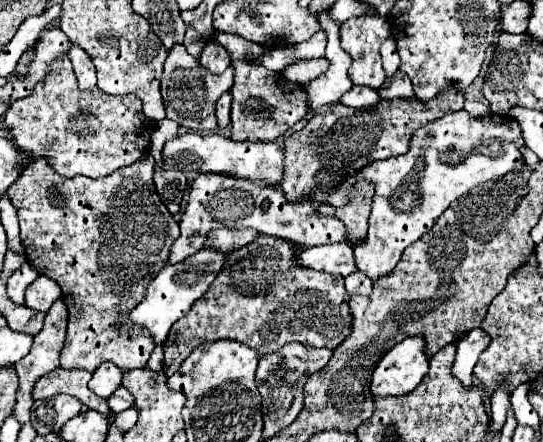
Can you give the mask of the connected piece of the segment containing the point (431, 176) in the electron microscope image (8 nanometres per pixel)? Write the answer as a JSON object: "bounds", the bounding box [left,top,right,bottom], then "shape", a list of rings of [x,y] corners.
{"bounds":[313,110,525,280],"shape":[[[465,110],[453,112],[415,130],[409,150],[403,156],[375,160],[361,168],[361,172],[355,176],[331,188],[331,192],[325,192],[321,186],[317,186],[313,200],[331,206],[345,206],[345,200],[349,198],[351,186],[357,178],[367,178],[377,184],[377,202],[373,204],[369,216],[367,240],[353,248],[357,268],[363,270],[371,280],[377,280],[397,266],[403,250],[411,242],[419,240],[453,200],[469,192],[473,186],[499,180],[509,170],[521,168],[525,162],[519,146],[523,146],[521,128],[511,118],[499,114],[473,118]]]}

